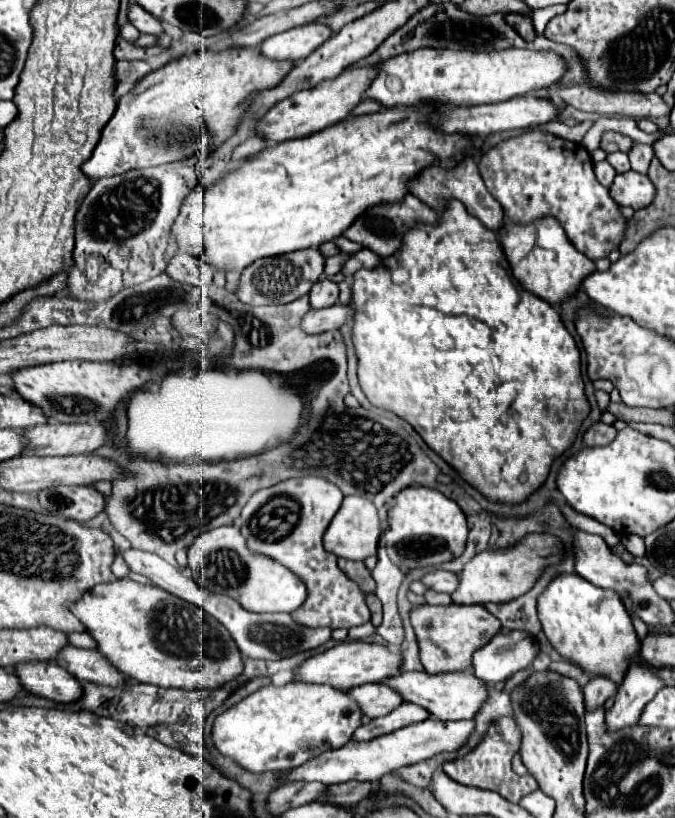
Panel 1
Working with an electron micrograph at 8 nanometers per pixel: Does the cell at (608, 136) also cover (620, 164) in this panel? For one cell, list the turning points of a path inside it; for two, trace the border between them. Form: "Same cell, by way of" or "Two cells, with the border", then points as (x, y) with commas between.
Two cells, with the border (608, 154), (616, 152), (628, 153)

